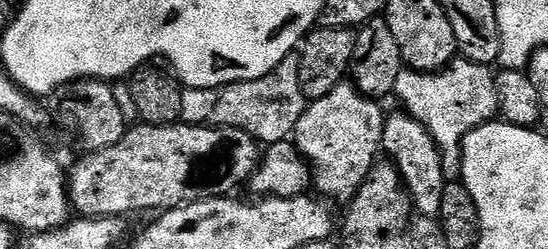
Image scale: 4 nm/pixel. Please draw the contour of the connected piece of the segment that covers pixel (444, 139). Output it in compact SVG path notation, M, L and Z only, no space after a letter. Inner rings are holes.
M447 67L439 72L413 72L404 70L397 74L397 86L394 95L399 96L402 111L412 116L417 122L429 130L429 134L438 144L442 154L442 170L448 182L458 181L463 175L463 139L474 128L480 128L483 124L479 116L489 114L485 106L465 106L459 104L459 70L455 70L455 76L443 76L447 74Z

